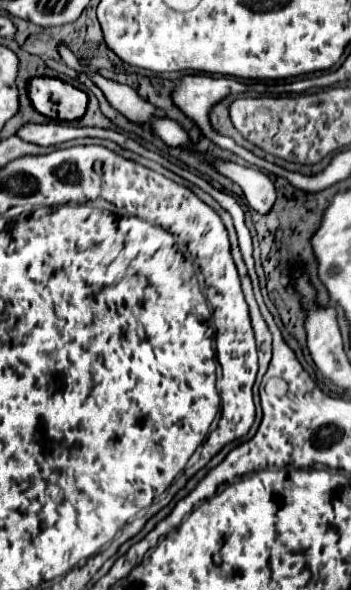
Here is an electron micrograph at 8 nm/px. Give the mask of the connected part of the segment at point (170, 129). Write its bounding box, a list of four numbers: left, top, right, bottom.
[153,117,191,147]

